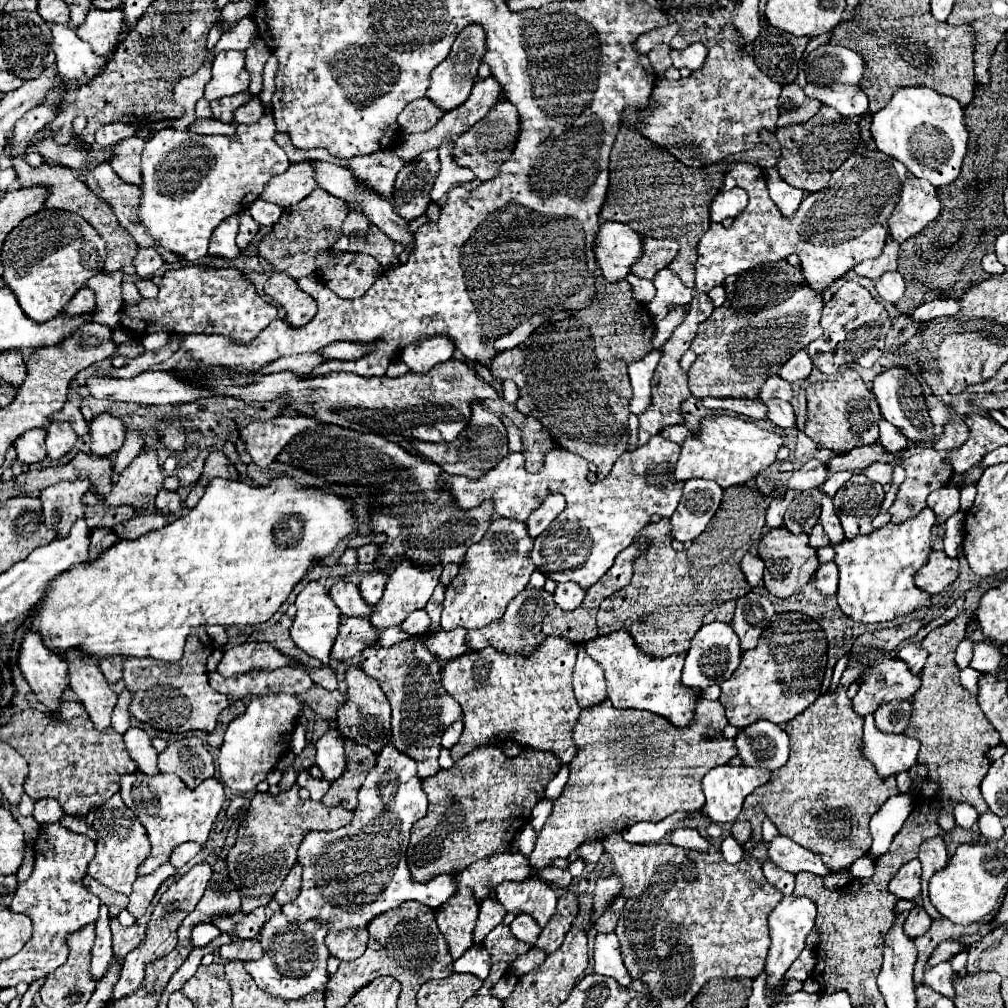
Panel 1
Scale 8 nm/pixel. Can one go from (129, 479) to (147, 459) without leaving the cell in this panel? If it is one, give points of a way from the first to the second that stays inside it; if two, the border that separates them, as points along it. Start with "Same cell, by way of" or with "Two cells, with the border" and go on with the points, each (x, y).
Same cell, by way of (135, 470)

